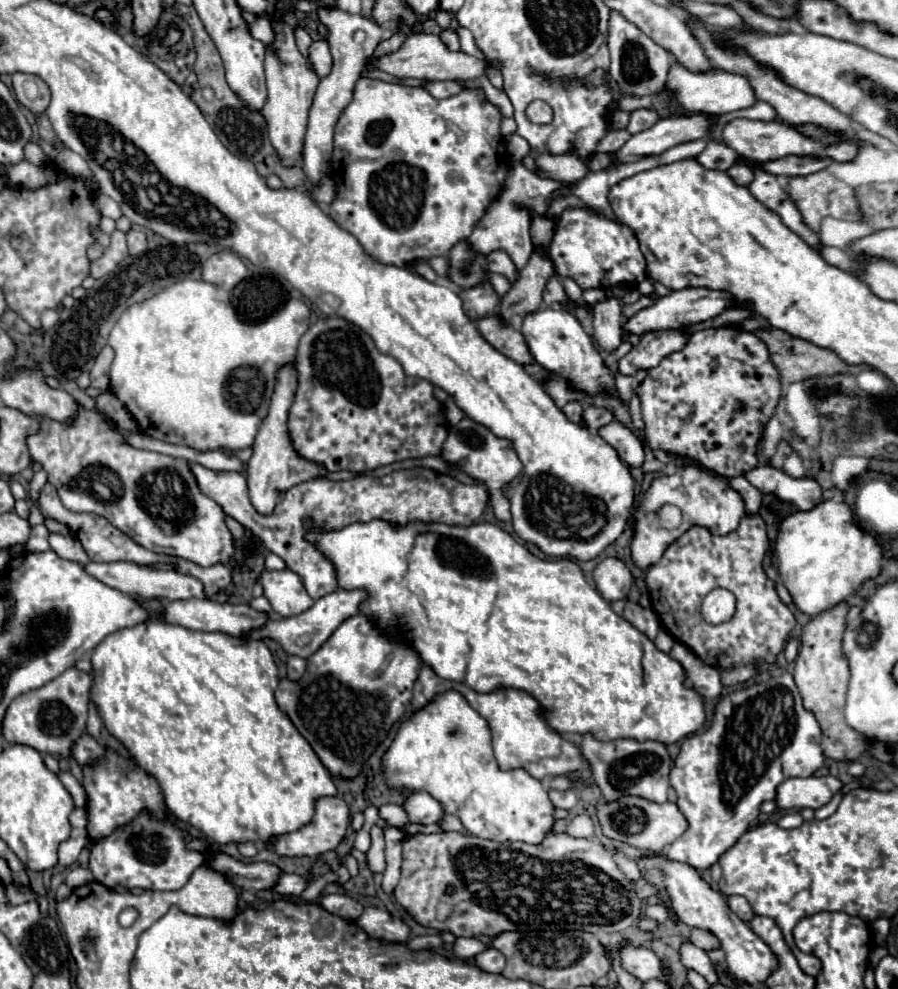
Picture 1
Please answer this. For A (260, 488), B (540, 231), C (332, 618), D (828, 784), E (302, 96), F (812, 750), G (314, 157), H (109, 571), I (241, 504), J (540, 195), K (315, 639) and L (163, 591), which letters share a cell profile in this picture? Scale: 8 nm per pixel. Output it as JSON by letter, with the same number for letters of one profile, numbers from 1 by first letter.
{"A":1,"B":2,"C":3,"D":4,"E":5,"F":6,"G":7,"H":8,"I":9,"J":10,"K":3,"L":8}

